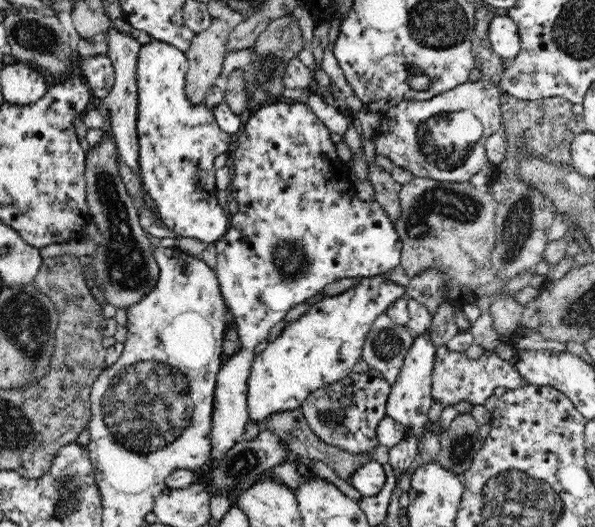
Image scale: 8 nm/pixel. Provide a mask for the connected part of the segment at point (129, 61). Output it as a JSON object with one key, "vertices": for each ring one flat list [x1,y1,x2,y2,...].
{"vertices":[[112,28,108,36,110,41,107,56,112,61,115,78,108,97,101,101,97,101,102,111,109,114,111,122,111,132,117,143,117,152,119,158,122,159,136,174,140,175,140,167,138,167,138,133,136,132,136,120,138,118,138,85,137,85,137,62,140,44,131,38,118,32]]}

